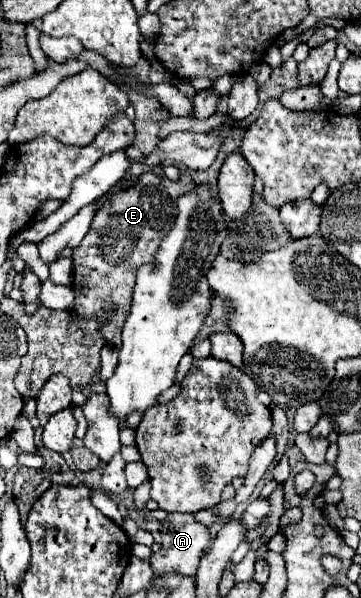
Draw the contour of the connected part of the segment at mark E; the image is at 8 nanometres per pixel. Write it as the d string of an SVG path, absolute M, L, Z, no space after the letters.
M182 171L180 181L142 173L134 187L118 191L110 201L98 207L90 231L74 249L74 311L82 317L94 317L112 307L112 315L100 325L100 333L108 345L120 345L120 333L130 311L132 289L136 285L136 273L142 265L154 261L154 253L158 251L162 237L166 237L176 221L178 197L190 193L192 189L196 189L196 183L188 171Z

